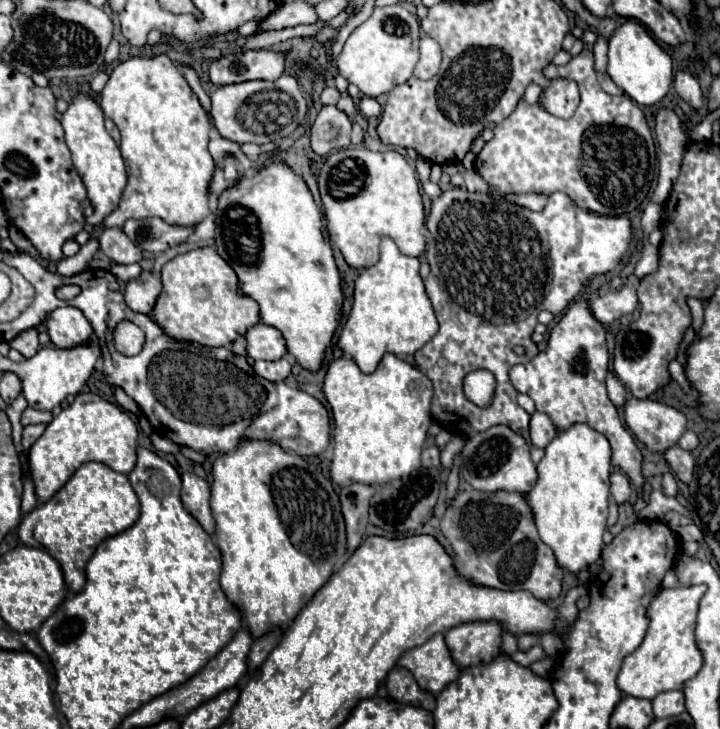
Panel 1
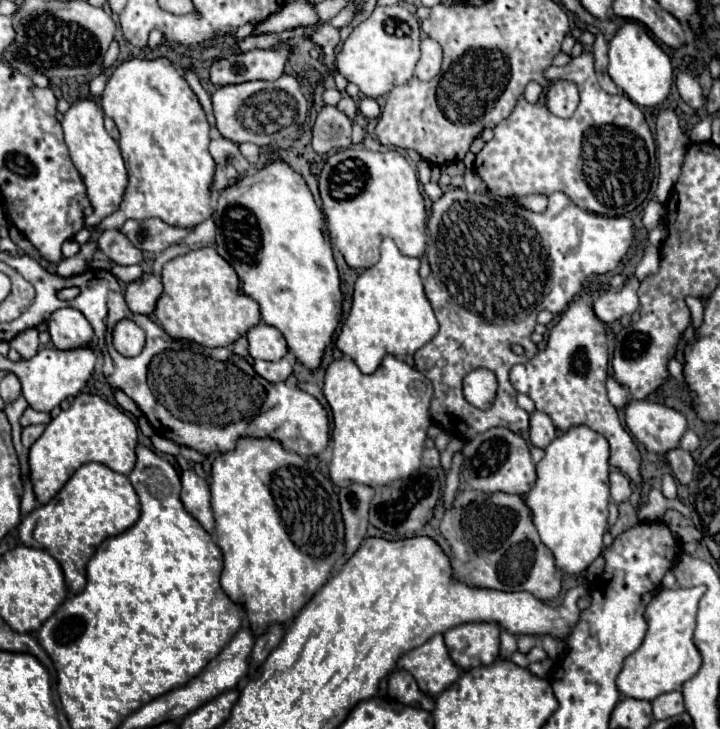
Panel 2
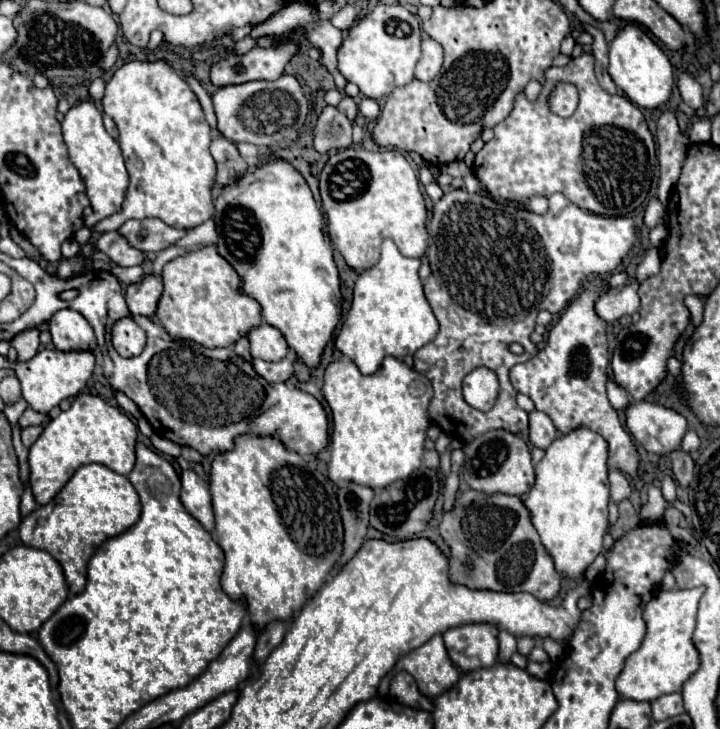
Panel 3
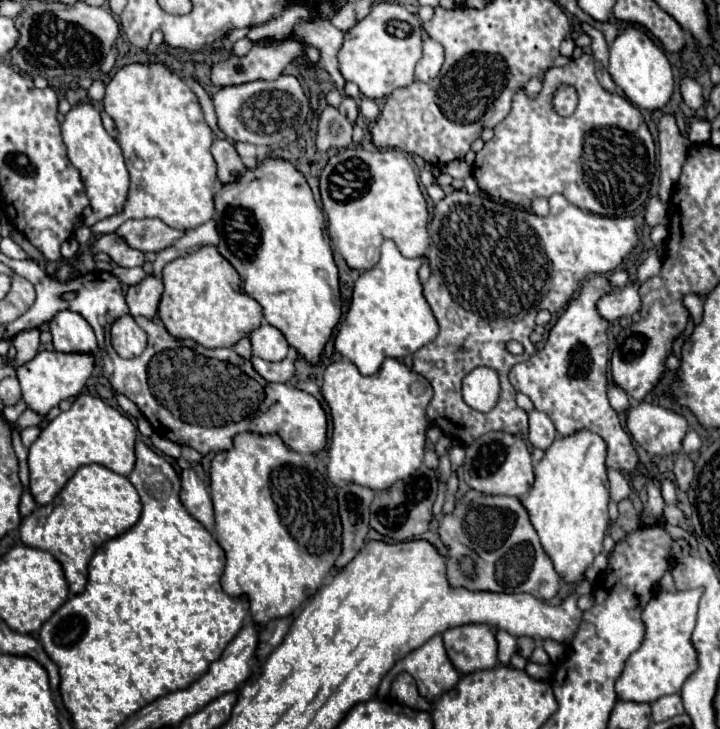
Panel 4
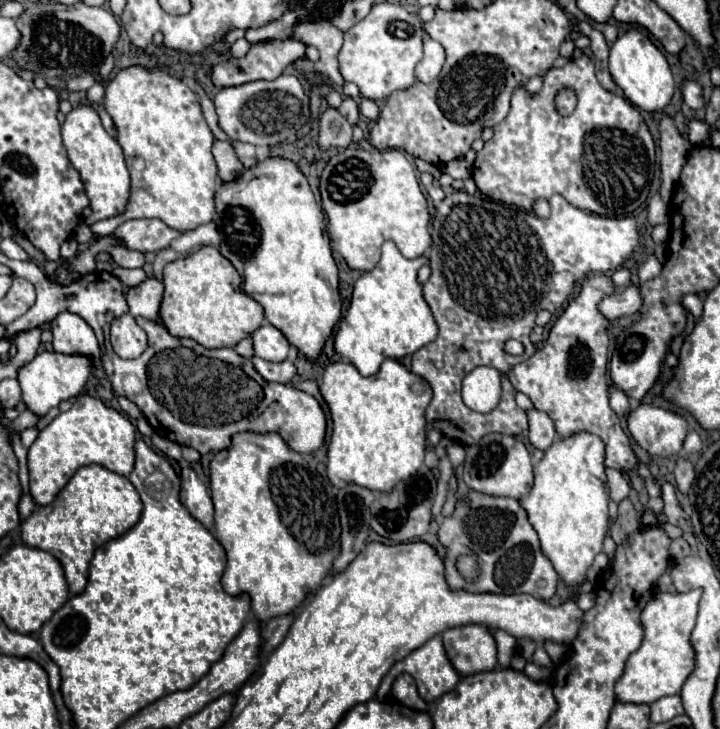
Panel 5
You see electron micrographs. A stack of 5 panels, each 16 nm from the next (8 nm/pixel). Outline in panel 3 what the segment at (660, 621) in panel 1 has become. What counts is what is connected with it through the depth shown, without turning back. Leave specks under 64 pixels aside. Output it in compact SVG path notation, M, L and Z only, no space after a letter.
M704 588L660 590L654 600L646 604L642 614L646 622L646 636L642 640L642 646L628 656L624 670L616 680L616 692L622 698L654 702L664 694L680 692L682 684L696 672L700 660L692 644L692 632L696 626L696 610L702 594Z

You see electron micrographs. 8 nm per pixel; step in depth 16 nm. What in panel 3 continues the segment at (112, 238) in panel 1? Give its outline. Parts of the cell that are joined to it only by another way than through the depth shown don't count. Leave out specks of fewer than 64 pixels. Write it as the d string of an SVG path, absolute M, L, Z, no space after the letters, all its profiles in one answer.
M106 232L98 236L94 242L94 252L96 250L108 254L118 266L140 266L144 262L144 254L132 248L118 232Z

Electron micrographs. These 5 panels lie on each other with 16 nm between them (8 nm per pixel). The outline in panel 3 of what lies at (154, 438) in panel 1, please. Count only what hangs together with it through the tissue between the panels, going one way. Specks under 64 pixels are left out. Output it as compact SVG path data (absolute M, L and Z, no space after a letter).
M154 433L150 437L150 440L153 447L161 453L165 453L174 458L181 455L181 446L171 440L168 440L167 438L162 438L162 436L158 436L158 434Z

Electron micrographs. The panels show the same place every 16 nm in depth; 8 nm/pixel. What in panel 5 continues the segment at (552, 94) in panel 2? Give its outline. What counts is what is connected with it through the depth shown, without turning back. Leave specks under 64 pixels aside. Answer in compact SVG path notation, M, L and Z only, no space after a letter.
M562 90L558 96L556 96L556 104L558 104L558 112L568 116L574 112L576 108L576 96L572 90Z

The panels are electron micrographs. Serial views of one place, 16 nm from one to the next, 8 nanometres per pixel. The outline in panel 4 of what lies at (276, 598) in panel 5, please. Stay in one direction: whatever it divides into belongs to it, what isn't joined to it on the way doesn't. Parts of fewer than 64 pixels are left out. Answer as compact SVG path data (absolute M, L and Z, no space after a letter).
M242 432L234 436L232 450L222 450L214 456L210 464L210 496L216 512L216 540L226 552L224 592L232 598L248 596L252 618L260 626L272 618L294 614L322 586L342 552L342 524L332 482L310 470L304 456L290 450L278 434Z

